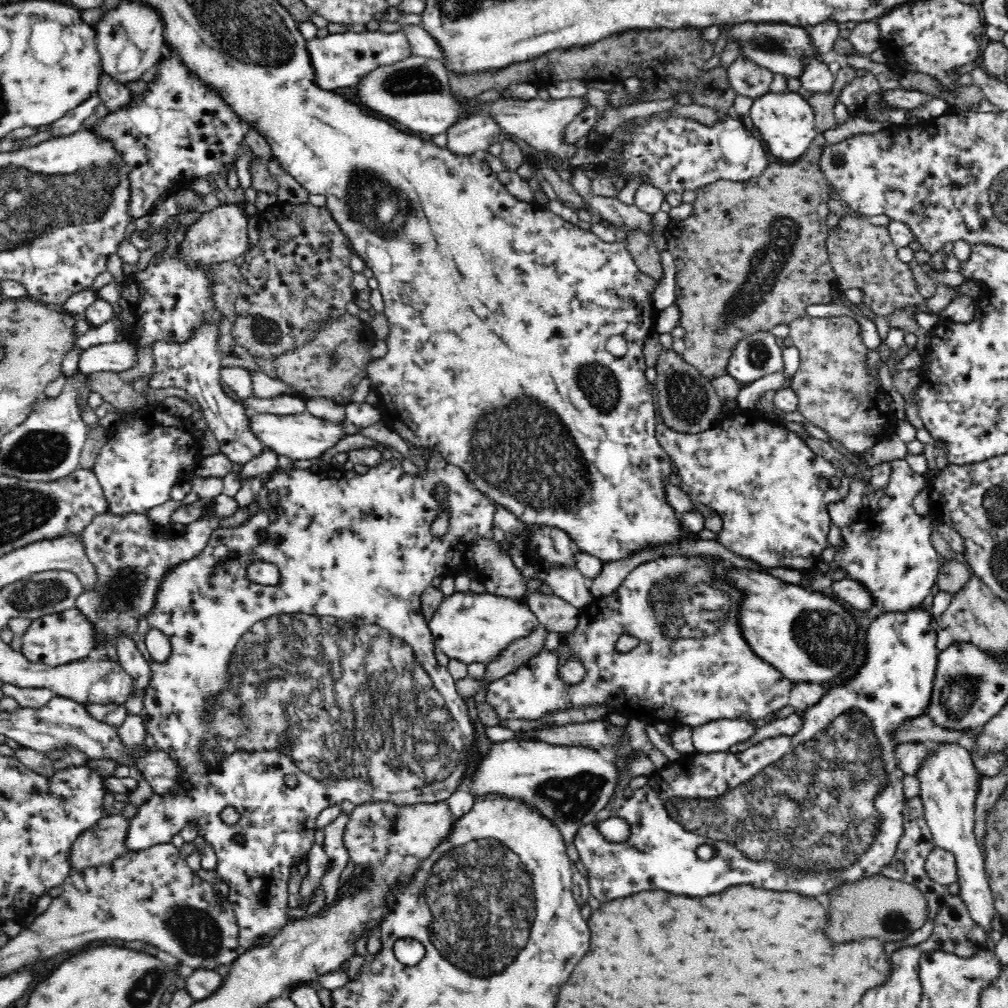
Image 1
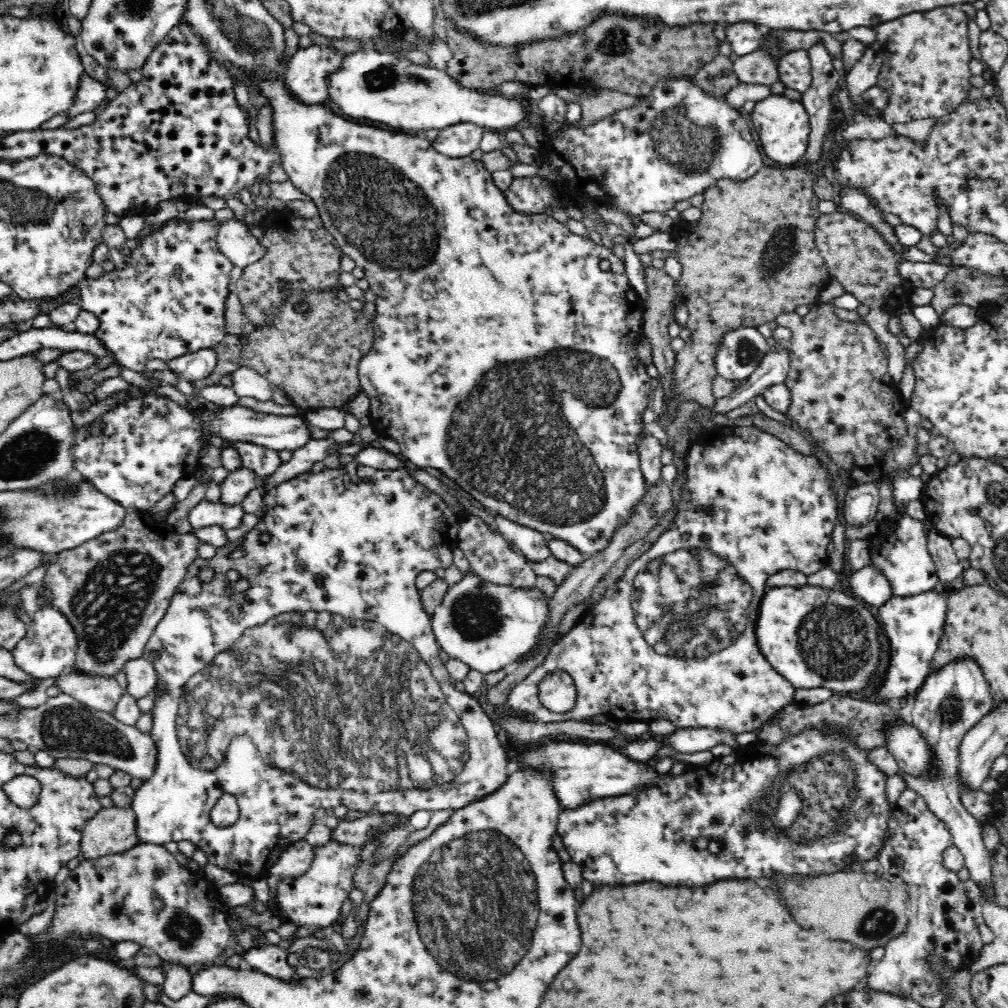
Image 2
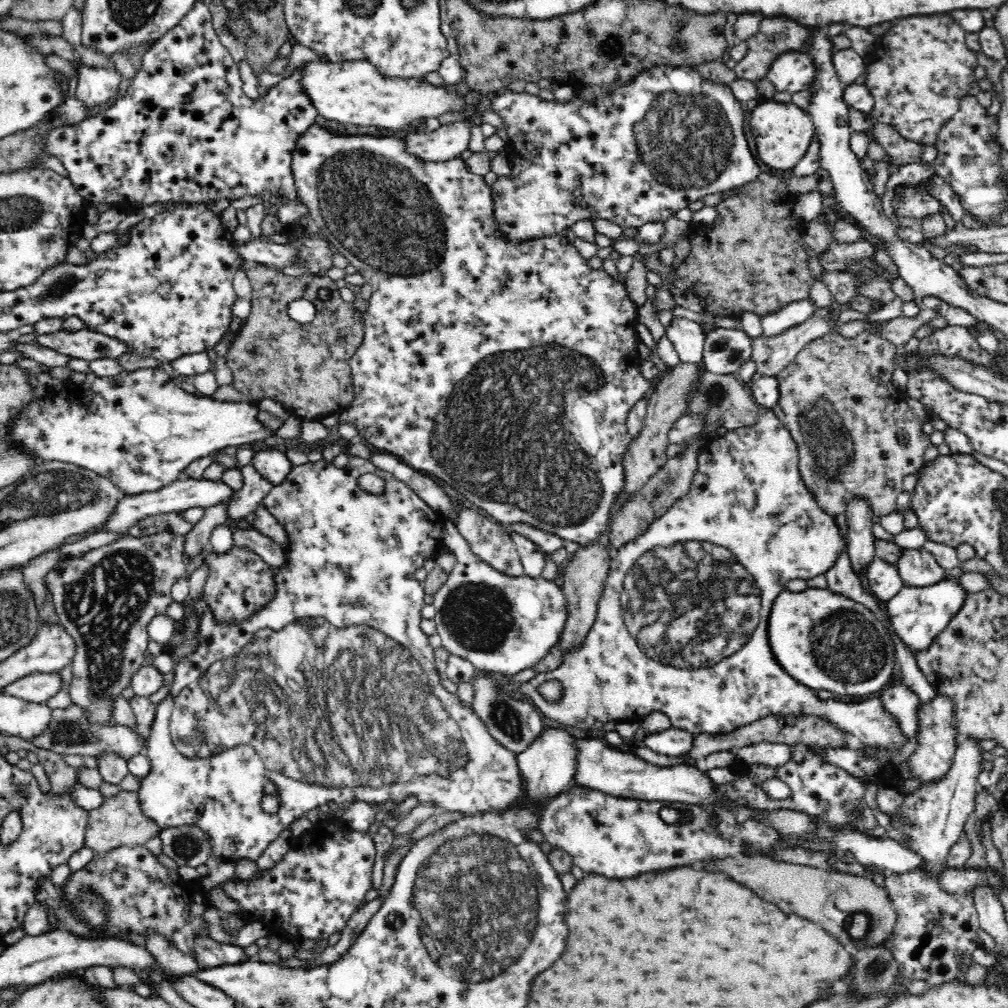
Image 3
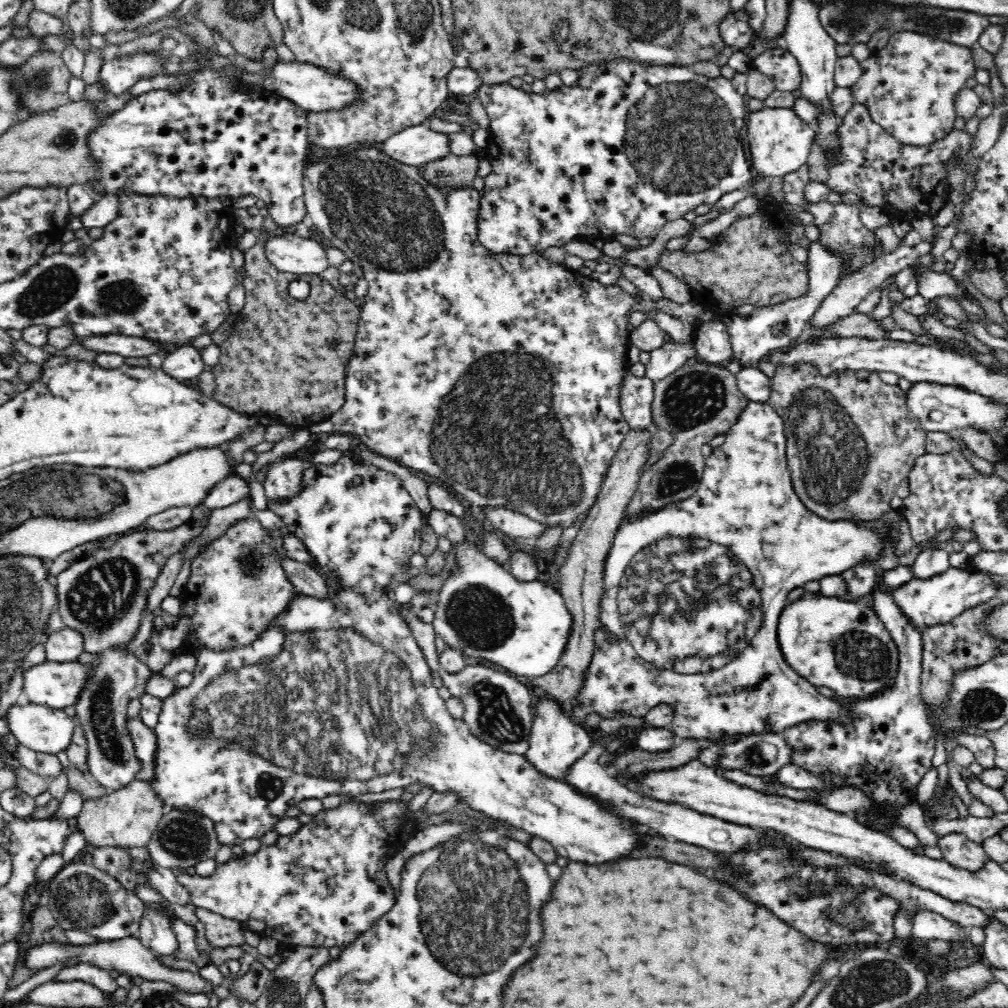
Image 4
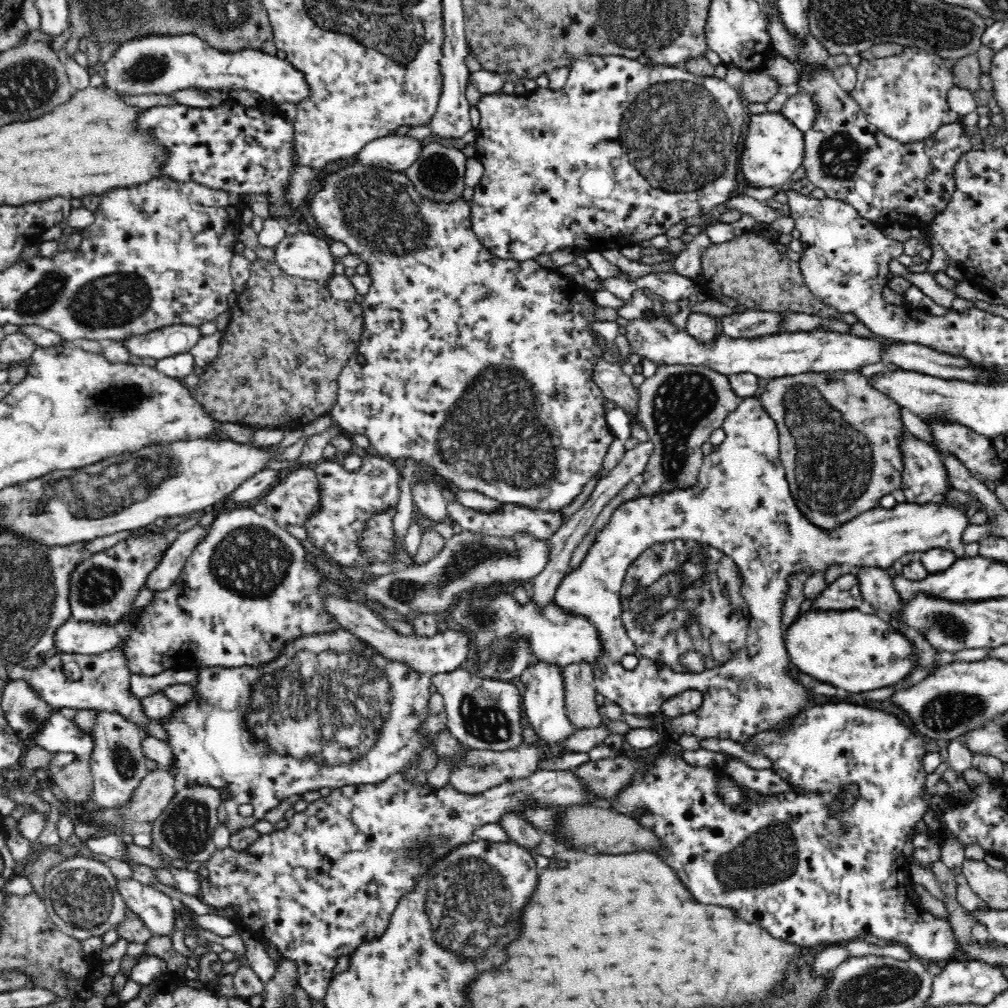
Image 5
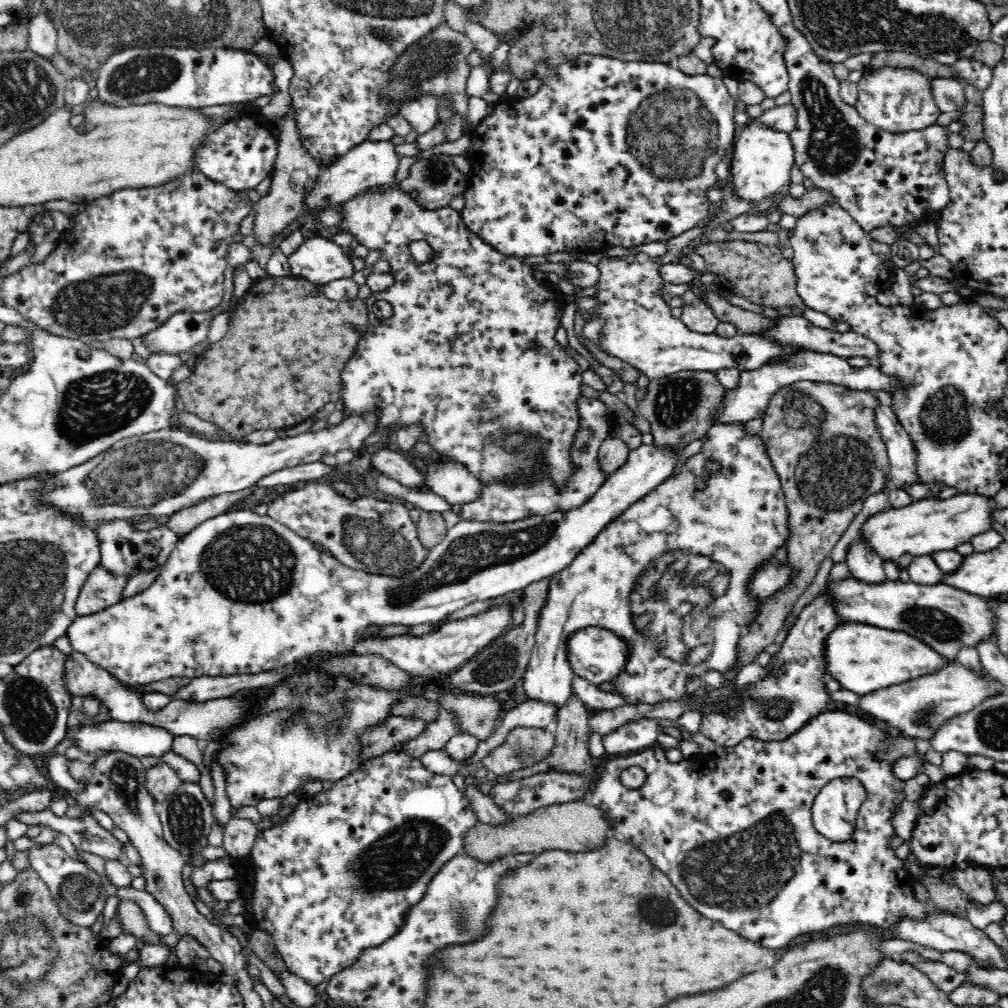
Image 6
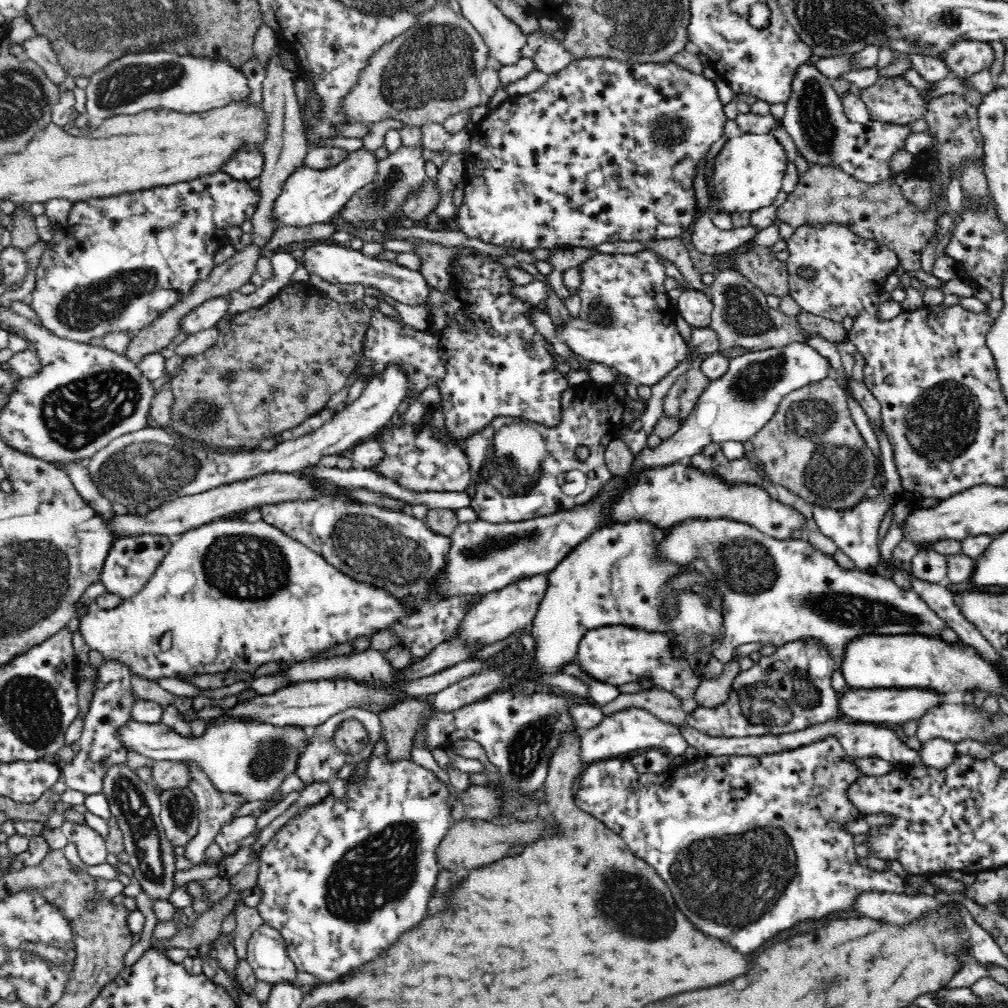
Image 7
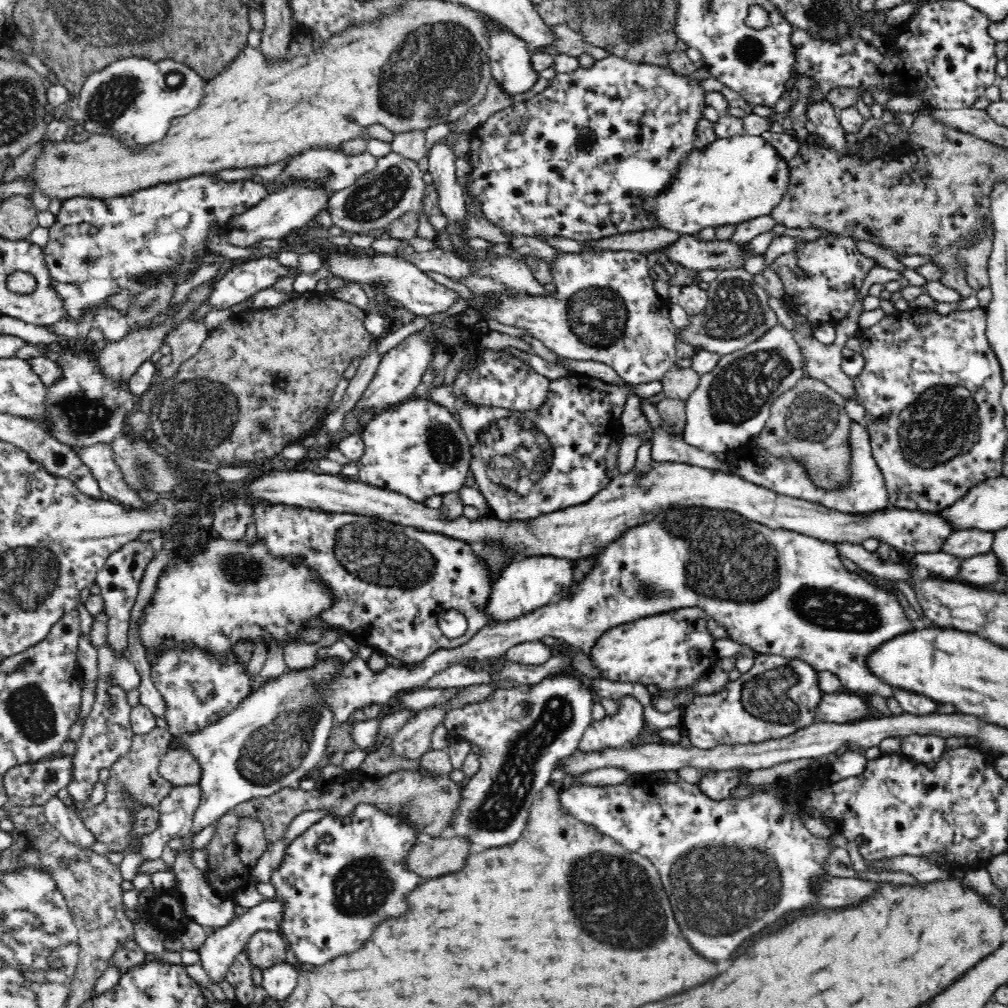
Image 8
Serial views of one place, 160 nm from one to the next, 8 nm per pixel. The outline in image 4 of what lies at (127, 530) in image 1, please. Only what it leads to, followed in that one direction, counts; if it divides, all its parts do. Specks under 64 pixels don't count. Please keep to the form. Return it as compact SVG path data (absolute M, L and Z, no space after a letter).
M193 522L164 531L134 530L115 537L115 544L110 548L97 549L90 556L70 564L67 570L56 576L56 609L59 611L60 618L68 628L75 630L81 636L84 654L94 656L94 660L87 664L89 666L87 677L76 700L74 719L80 722L80 730L84 732L84 738L86 738L88 770L109 792L122 788L134 780L135 774L141 767L128 734L126 709L130 701L140 699L146 694L144 683L152 674L152 669L128 646L136 642L142 618L147 613L150 590L154 588L167 561L187 540L194 539L201 532L199 525Z

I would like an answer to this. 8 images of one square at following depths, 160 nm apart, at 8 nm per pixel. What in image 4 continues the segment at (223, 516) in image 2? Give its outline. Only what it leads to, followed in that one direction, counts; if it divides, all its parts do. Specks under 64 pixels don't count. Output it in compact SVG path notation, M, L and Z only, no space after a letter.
M286 555L278 560L278 565L296 591L316 597L329 595L331 590L325 586L325 582L321 580L321 576L317 574L316 569L312 568L311 564L299 562Z

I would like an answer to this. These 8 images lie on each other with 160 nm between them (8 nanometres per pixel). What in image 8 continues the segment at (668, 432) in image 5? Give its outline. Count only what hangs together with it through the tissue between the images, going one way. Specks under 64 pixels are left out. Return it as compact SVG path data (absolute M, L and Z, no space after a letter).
M675 365L660 380L664 394L672 400L686 403L700 384L700 376L692 367L675 368Z

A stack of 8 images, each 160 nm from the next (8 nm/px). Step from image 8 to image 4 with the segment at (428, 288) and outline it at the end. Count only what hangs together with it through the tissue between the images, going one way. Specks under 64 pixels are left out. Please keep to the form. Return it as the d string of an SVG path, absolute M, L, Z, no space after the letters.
M280 232L267 241L266 255L280 272L320 274L329 267L325 249L310 237Z

